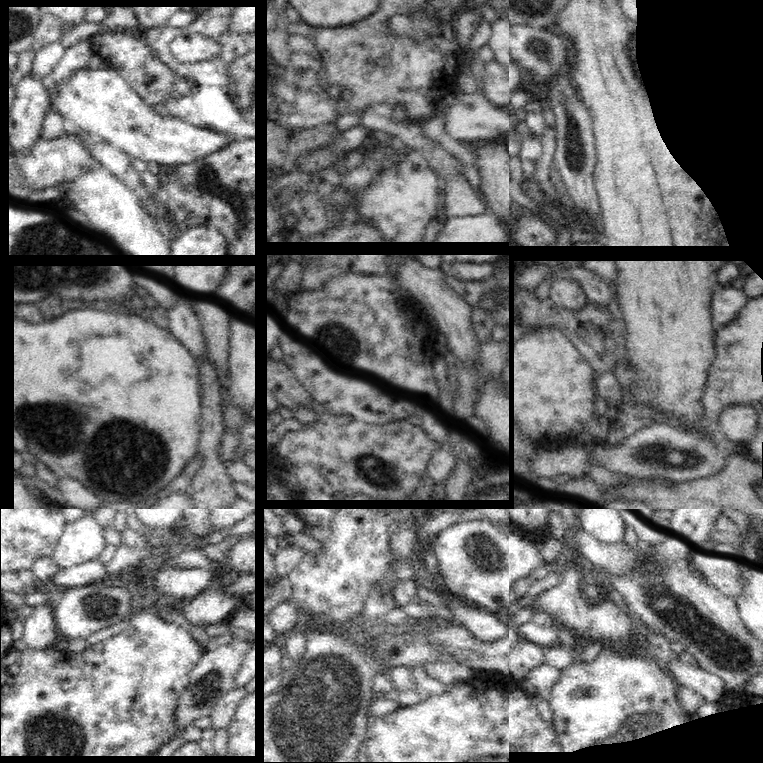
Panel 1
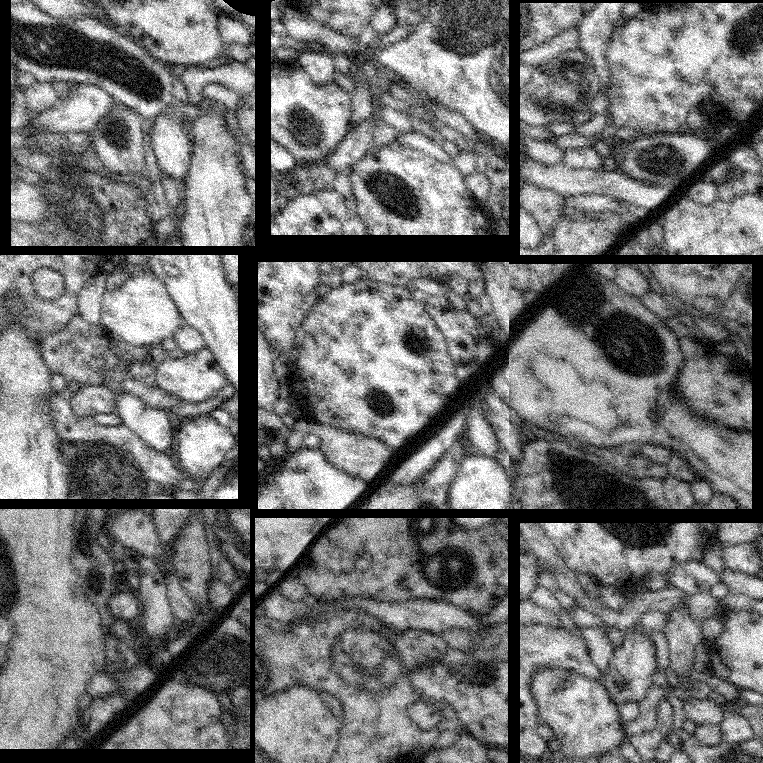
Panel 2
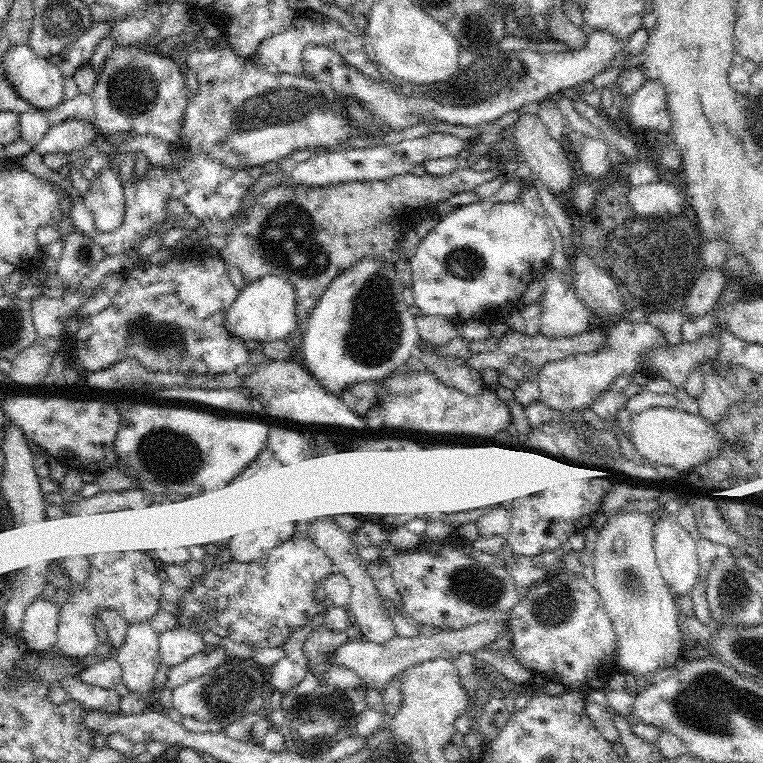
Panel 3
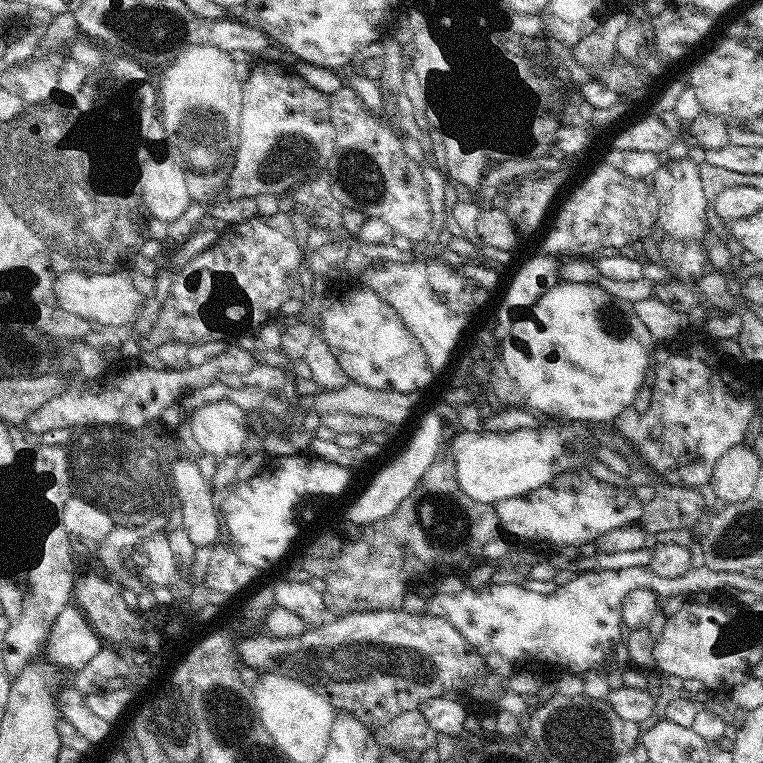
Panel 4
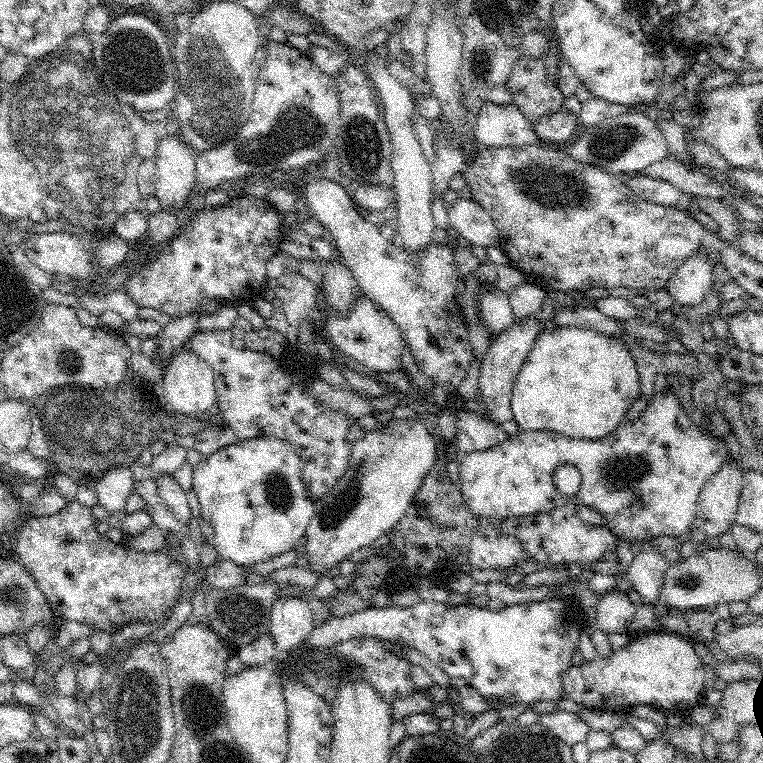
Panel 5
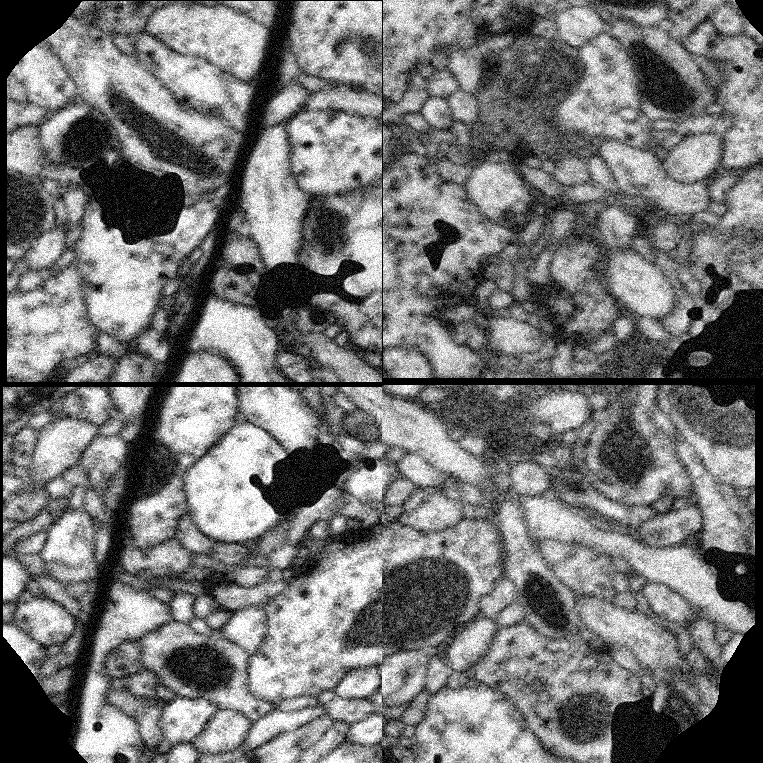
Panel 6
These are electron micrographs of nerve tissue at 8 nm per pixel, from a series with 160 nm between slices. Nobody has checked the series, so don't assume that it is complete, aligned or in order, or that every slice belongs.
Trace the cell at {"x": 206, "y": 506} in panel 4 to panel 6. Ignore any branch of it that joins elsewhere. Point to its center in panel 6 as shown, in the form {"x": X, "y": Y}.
{"x": 368, "y": 105}

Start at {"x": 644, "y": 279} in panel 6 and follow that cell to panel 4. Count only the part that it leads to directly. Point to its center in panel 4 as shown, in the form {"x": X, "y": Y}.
{"x": 166, "y": 194}

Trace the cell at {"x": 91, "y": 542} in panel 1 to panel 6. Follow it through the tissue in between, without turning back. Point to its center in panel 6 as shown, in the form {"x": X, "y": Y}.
{"x": 358, "y": 684}

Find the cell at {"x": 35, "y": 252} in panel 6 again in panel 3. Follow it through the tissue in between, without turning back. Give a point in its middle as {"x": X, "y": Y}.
{"x": 70, "y": 135}

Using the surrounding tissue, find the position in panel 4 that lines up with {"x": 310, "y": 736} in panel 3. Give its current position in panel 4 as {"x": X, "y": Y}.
{"x": 562, "y": 85}

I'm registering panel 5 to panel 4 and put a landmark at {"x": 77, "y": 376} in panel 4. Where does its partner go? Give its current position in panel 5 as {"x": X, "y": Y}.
{"x": 62, "y": 338}

